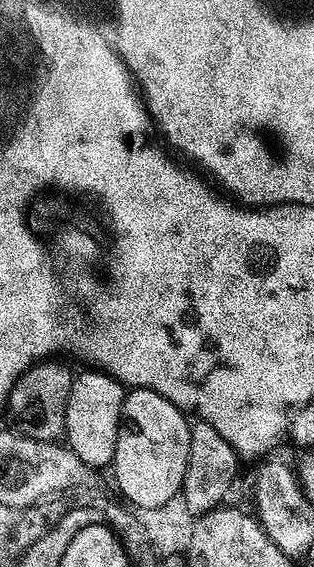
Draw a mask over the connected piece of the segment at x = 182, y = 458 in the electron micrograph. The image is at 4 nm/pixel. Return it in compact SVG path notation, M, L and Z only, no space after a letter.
M151 387L127 390L112 472L122 490L121 498L131 508L156 509L180 494L188 469L191 426L187 412L172 405L168 397L160 397Z

